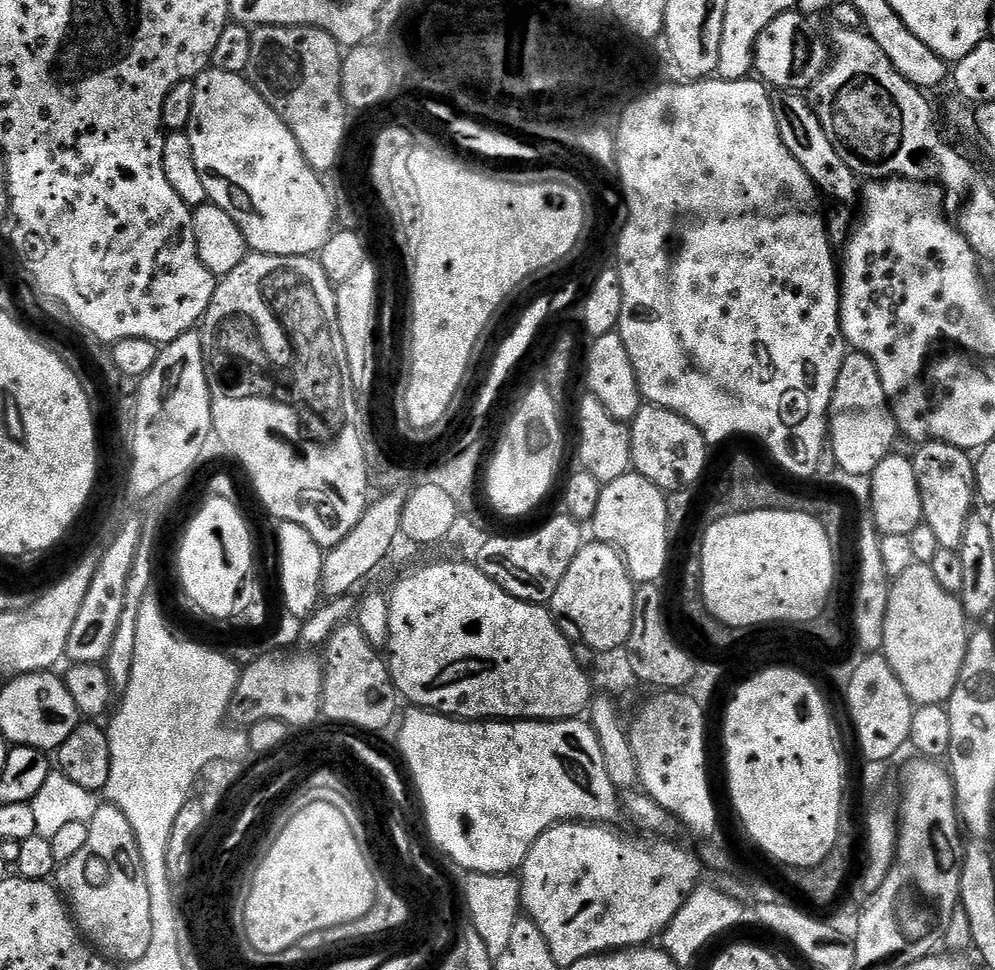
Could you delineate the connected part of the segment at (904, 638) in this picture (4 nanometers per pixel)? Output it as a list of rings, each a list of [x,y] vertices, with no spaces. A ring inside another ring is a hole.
[[[917,563],[910,566],[910,570],[902,574],[902,578],[891,581],[882,655],[890,662],[894,674],[898,674],[898,682],[906,686],[906,694],[910,694],[913,705],[947,705],[963,668],[969,635],[970,621],[964,613],[964,605],[960,603],[959,596],[951,596],[946,594],[946,590],[942,590],[942,586],[934,578],[934,570],[929,565]]]

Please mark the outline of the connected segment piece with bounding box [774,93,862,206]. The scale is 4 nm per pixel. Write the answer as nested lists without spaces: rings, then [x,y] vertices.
[[[785,93],[779,100],[774,102],[775,116],[778,118],[779,134],[782,140],[786,143],[786,148],[790,150],[790,154],[794,155],[798,164],[802,166],[807,172],[807,176],[810,177],[813,184],[824,195],[824,193],[842,203],[844,206],[850,206],[846,204],[852,204],[859,201],[862,194],[862,182],[861,179],[850,170],[846,162],[842,162],[842,158],[839,157],[837,150],[835,150],[833,143],[830,142],[829,135],[826,134],[826,130],[823,130],[820,117],[815,111],[813,111],[809,101],[800,94],[797,93]]]

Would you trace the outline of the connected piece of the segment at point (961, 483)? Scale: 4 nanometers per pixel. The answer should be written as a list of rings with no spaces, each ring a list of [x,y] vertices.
[[[937,440],[919,445],[915,451],[916,456],[913,455],[911,461],[914,474],[918,478],[918,490],[922,494],[923,523],[928,524],[934,534],[938,534],[938,542],[942,548],[959,549],[966,522],[978,500],[973,457],[963,448]]]

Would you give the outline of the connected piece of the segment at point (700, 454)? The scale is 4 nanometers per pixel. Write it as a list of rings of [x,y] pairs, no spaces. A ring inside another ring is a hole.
[[[641,403],[638,414],[630,422],[630,454],[632,466],[639,476],[654,482],[665,492],[677,492],[683,488],[691,489],[704,476],[704,467],[710,464],[709,449],[704,435],[698,431],[686,418],[682,418],[674,410],[663,408],[657,404]]]

